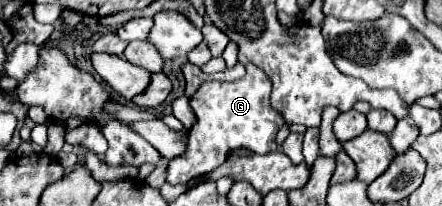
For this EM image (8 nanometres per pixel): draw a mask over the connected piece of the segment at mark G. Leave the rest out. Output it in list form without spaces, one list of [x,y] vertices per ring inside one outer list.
[[[246,65],[246,75],[238,81],[220,83],[206,81],[190,99],[196,113],[196,123],[188,131],[188,147],[182,155],[168,161],[166,181],[170,185],[188,183],[220,167],[230,151],[250,149],[254,153],[276,151],[276,133],[284,125],[278,113],[270,107],[270,79],[254,65]]]

